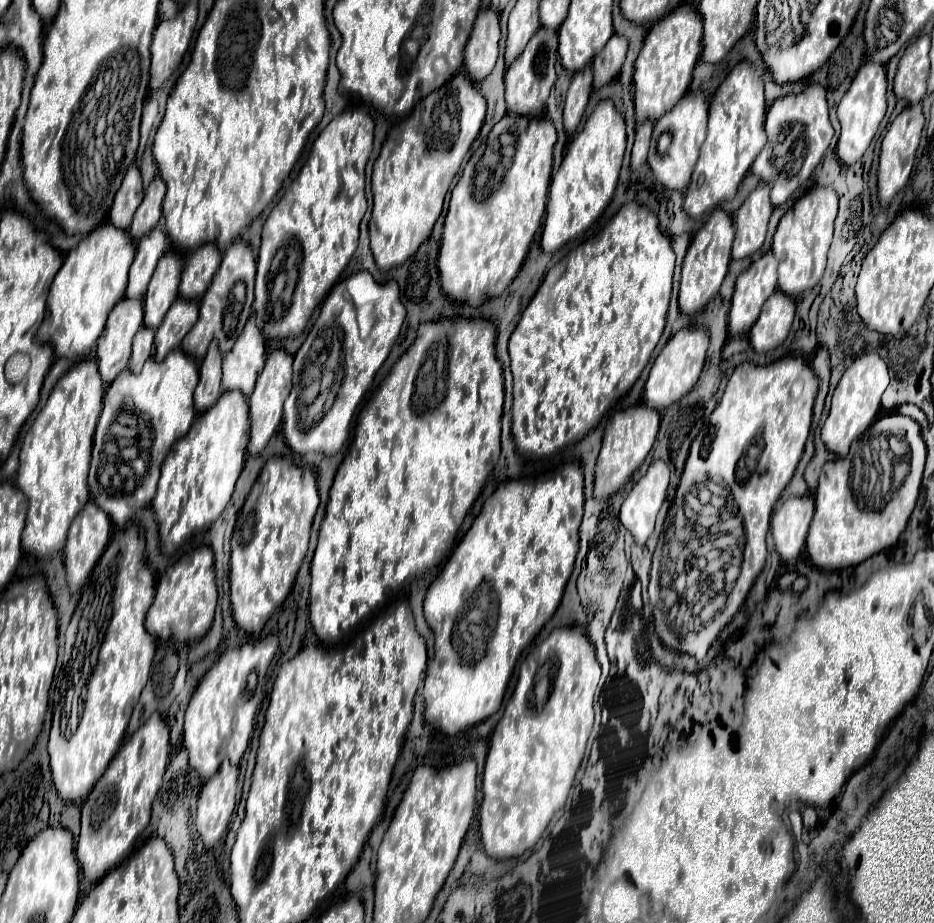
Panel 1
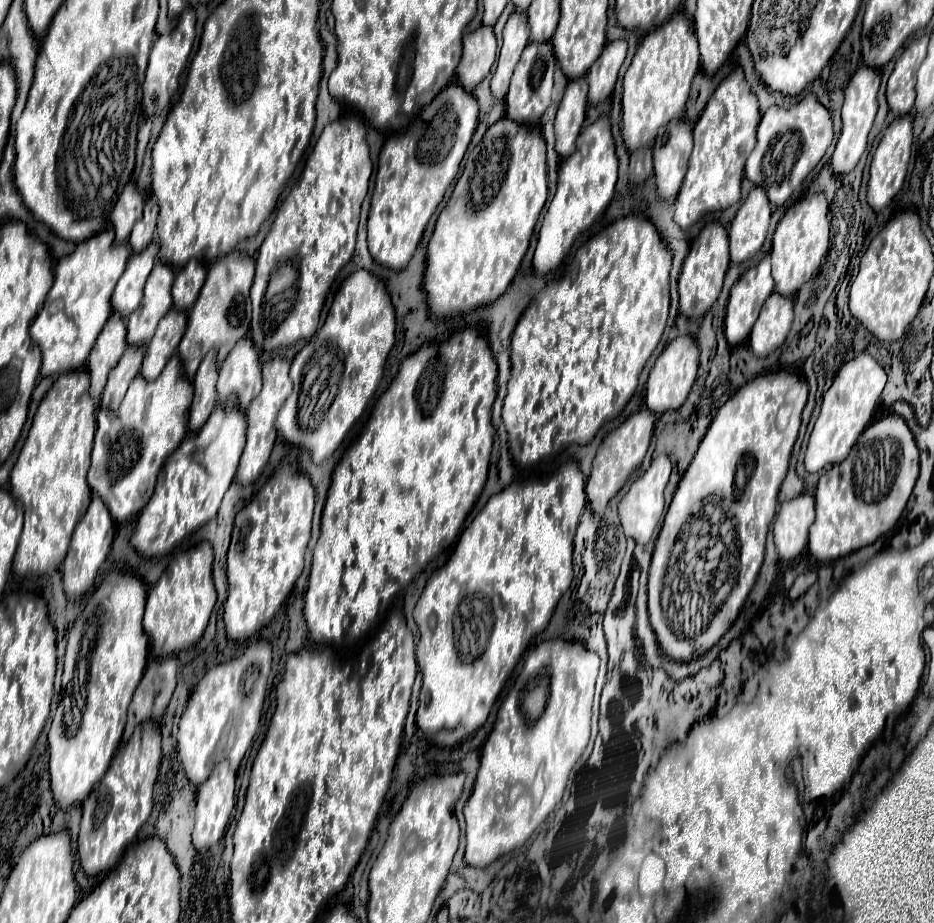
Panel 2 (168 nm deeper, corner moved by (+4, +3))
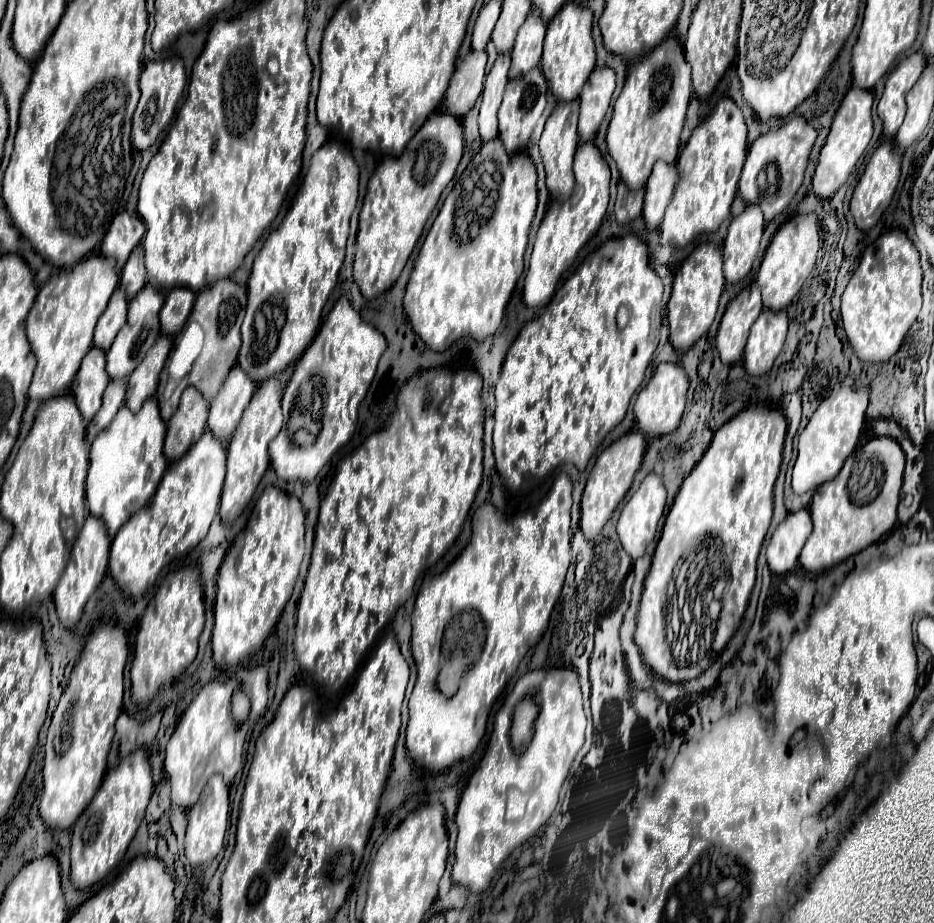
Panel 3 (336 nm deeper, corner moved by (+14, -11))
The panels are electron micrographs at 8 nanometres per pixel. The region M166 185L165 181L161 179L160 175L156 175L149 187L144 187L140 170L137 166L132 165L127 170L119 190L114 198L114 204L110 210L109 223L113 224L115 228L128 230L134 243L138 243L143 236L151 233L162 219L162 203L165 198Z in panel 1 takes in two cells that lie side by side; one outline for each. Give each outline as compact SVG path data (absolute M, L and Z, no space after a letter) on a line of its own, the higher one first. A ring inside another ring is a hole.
M132 165L127 170L114 198L109 223L113 224L115 228L128 230L135 212L144 198L144 189L140 170L137 166Z
M156 175L149 187L144 189L144 198L135 212L131 226L128 229L134 243L151 233L162 219L162 203L165 198L166 185L160 175Z

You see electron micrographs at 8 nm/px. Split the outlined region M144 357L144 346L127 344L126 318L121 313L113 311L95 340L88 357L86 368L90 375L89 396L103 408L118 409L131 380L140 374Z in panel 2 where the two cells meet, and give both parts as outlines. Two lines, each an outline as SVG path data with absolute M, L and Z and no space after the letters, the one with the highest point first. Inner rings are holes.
M113 311L95 340L88 357L86 367L90 375L88 393L93 401L100 402L110 373L119 363L127 346L126 318L121 313Z
M128 345L127 350L123 352L123 356L115 369L112 369L107 385L100 397L99 405L109 410L116 410L121 404L121 400L125 397L131 380L137 374L140 374L145 357L144 346Z

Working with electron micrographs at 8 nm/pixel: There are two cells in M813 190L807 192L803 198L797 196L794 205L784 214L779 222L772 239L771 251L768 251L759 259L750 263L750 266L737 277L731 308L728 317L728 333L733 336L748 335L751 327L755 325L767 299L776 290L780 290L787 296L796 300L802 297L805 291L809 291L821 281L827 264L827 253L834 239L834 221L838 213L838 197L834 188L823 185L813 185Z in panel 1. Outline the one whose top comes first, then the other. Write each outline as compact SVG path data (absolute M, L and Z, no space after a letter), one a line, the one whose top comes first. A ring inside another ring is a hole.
M823 185L812 187L813 190L803 198L797 196L794 205L781 218L770 248L777 259L778 290L796 300L822 280L838 213L838 197L834 188Z
M768 251L737 277L728 317L728 333L748 335L763 306L778 290L777 259Z

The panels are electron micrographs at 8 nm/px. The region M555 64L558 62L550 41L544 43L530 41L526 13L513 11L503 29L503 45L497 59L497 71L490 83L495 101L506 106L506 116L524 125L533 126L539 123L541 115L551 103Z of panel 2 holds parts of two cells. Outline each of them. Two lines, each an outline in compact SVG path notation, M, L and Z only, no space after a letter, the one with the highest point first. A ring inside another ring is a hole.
M513 11L503 29L503 45L497 59L497 71L491 81L491 90L496 102L505 103L510 80L527 43L530 42L530 29L526 13Z
M530 41L521 53L521 57L513 71L509 90L505 98L506 116L520 124L533 126L539 123L541 115L551 103L551 89L553 89L553 71L555 64L558 64L555 58L553 45L550 41L536 43Z

